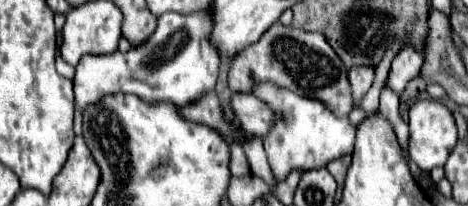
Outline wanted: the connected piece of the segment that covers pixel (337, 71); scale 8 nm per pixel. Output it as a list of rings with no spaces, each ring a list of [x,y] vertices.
[[[275,22],[255,44],[249,44],[249,48],[237,52],[227,76],[229,88],[233,92],[251,92],[251,88],[263,80],[271,80],[291,92],[297,92],[299,96],[321,100],[337,116],[347,116],[355,106],[347,68],[319,32],[295,30]]]

